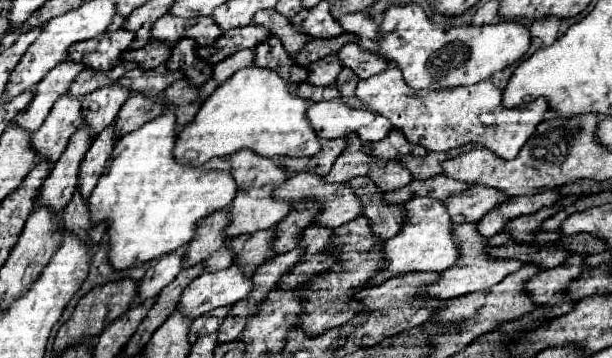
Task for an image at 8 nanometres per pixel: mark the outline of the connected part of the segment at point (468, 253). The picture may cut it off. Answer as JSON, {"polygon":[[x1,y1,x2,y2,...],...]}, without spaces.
{"polygon":[[459,223,457,225,457,241,461,241,461,261,457,261,457,265,453,265,453,269,445,269,445,273,441,273,437,283,425,287,423,289,425,295,439,297,439,299,453,299,453,297,461,297,465,293,489,289,491,285,497,285,503,277,507,277,509,273,515,273,517,269,521,269,525,265,523,261,517,261,517,259,489,257,487,255,487,249,489,249,487,237,477,231,477,223]]}

